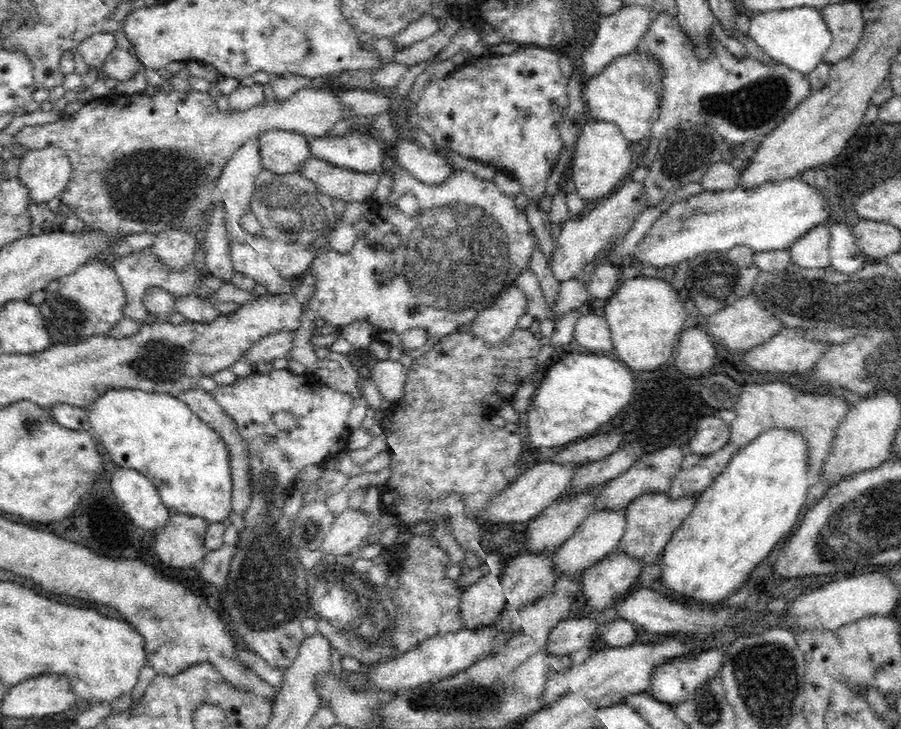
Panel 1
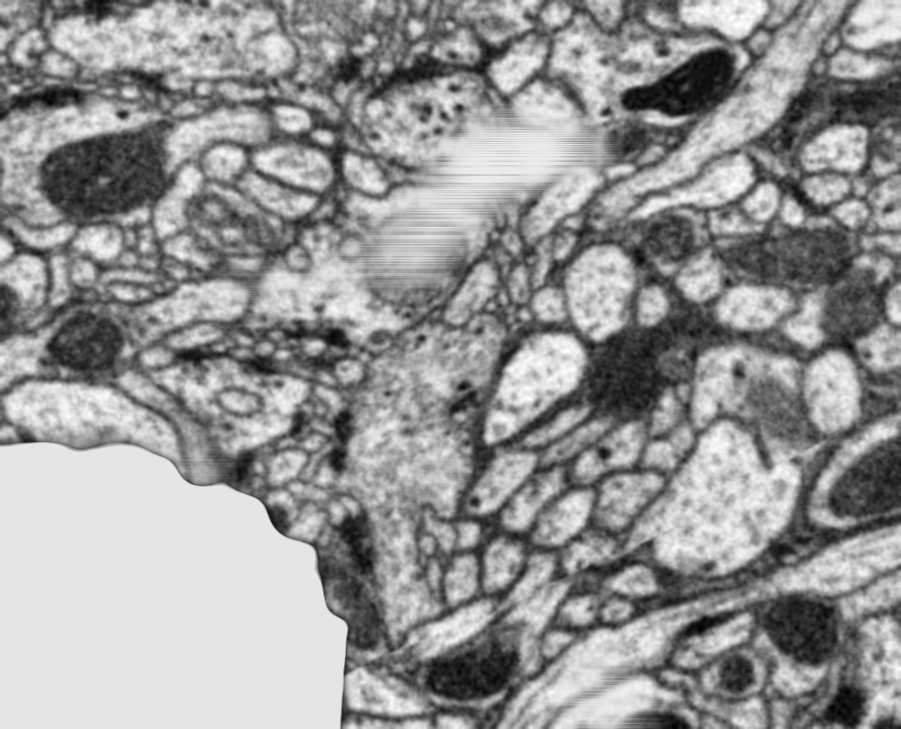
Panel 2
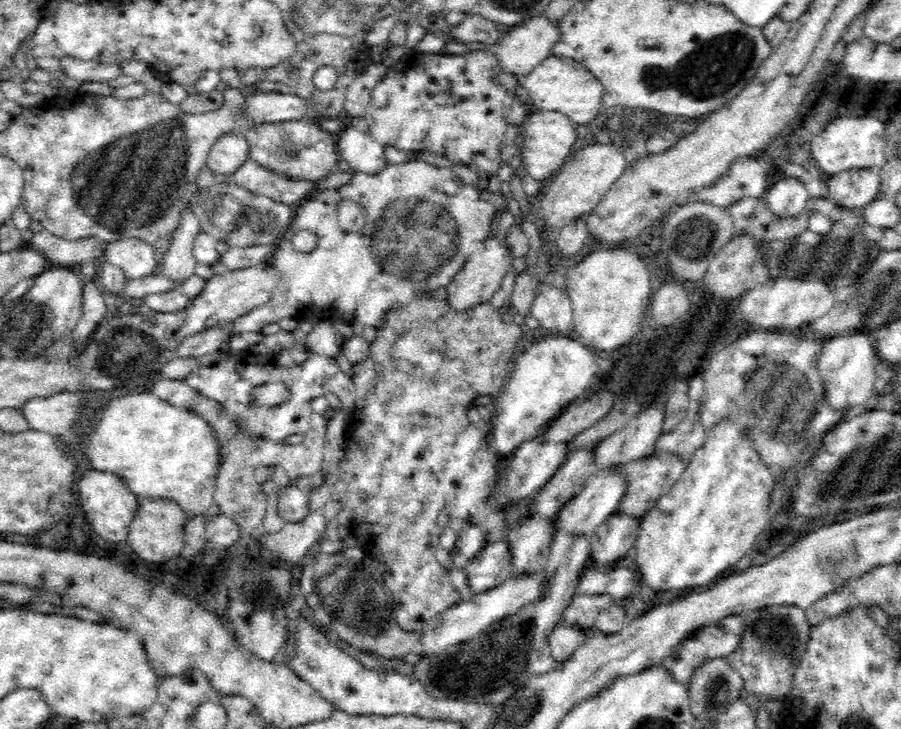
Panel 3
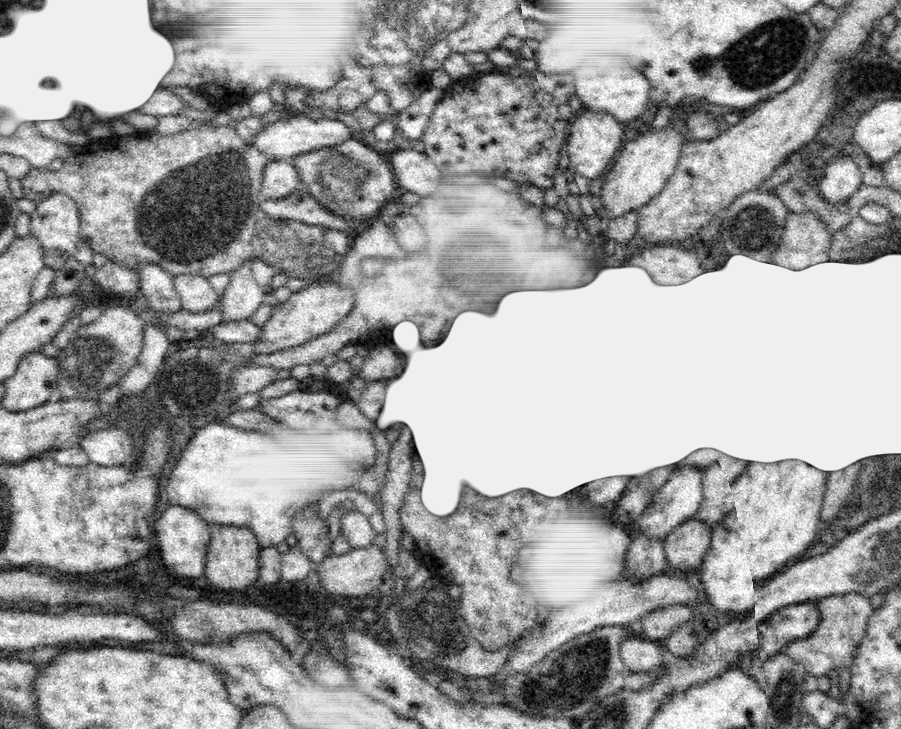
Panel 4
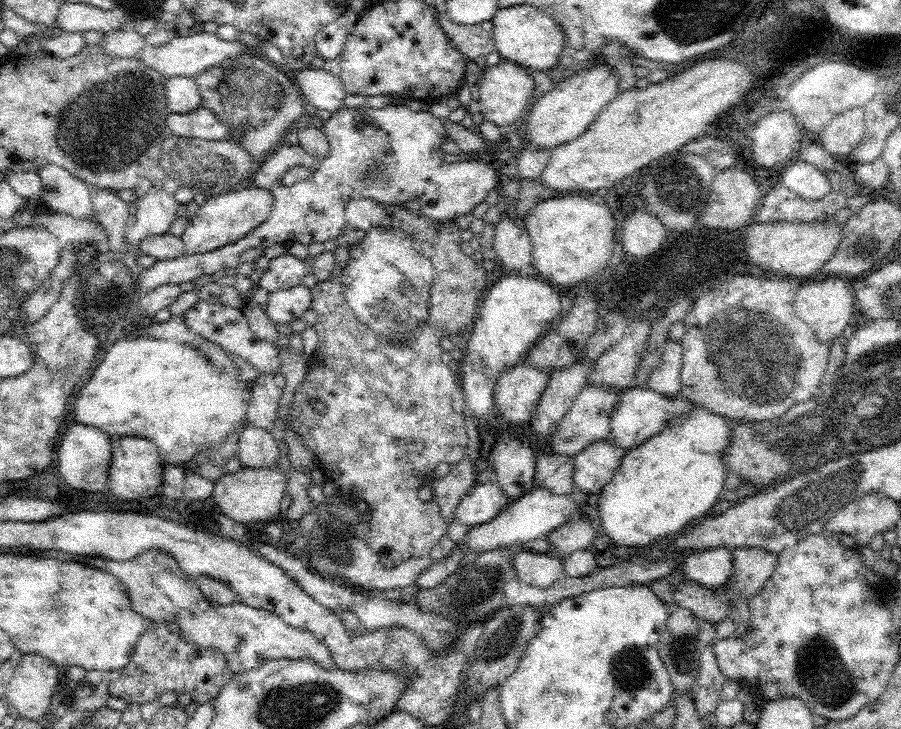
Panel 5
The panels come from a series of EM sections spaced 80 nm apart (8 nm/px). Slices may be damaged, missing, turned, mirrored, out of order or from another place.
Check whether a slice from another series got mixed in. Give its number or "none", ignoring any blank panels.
none

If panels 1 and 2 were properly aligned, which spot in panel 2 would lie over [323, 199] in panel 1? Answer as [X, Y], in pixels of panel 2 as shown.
[273, 213]

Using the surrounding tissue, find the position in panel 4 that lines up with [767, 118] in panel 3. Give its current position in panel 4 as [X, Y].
[816, 105]

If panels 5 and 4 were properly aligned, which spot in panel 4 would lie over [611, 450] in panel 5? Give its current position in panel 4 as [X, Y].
[707, 517]

